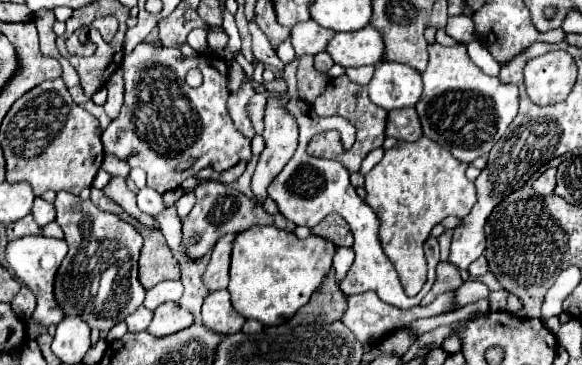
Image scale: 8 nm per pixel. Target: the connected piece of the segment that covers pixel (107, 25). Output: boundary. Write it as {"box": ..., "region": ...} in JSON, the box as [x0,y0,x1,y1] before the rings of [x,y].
{"box":[94,17,118,41],"region":[[[102,17],[98,21],[94,21],[96,29],[100,29],[100,35],[104,41],[112,41],[114,33],[118,31],[118,19],[116,17]]]}

